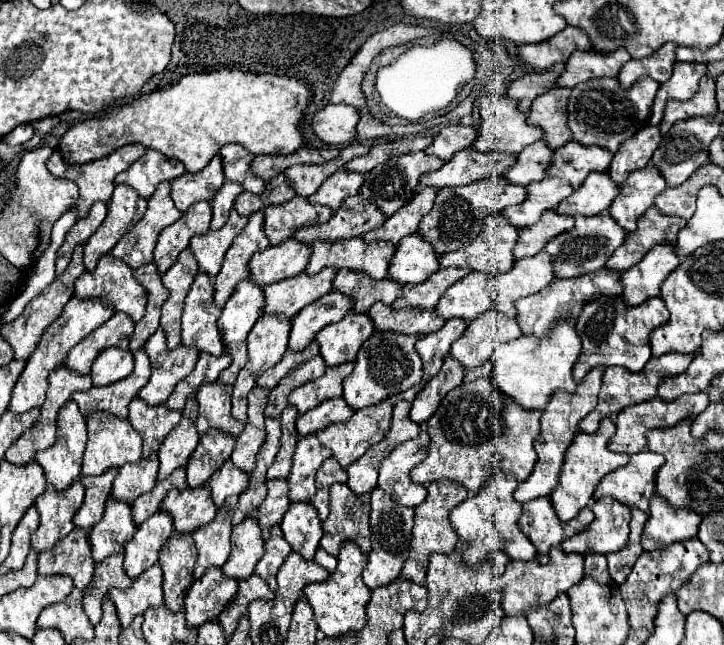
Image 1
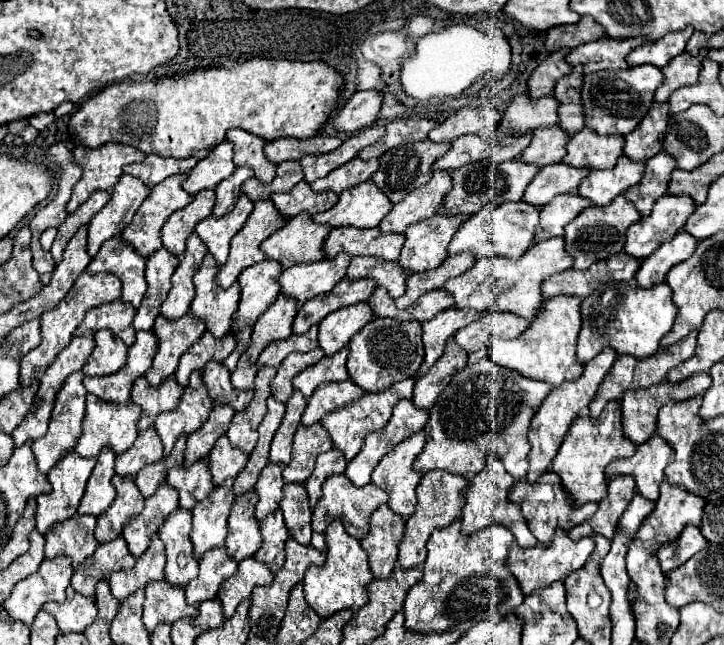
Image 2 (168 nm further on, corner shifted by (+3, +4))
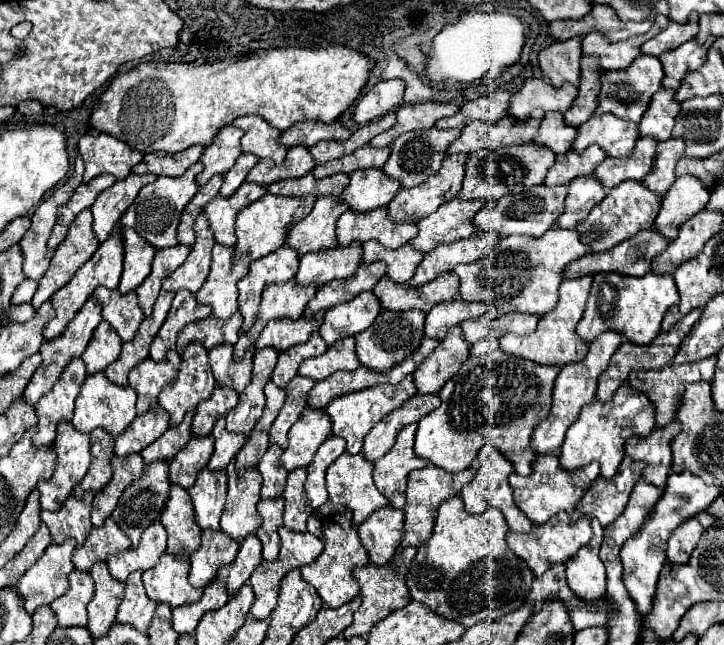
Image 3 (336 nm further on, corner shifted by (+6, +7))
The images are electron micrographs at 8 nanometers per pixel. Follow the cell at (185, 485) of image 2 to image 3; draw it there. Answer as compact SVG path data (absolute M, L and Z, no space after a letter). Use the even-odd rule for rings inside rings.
M192 436L190 442L170 460L170 482L190 488L198 476L198 472L206 466L214 450L214 438L212 436Z

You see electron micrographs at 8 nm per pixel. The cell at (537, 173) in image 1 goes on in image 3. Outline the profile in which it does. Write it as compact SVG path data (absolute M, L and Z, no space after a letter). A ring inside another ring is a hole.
M546 114L534 142L542 146L550 146L556 154L564 154L570 150L576 132L578 130L574 126L566 126L564 114Z

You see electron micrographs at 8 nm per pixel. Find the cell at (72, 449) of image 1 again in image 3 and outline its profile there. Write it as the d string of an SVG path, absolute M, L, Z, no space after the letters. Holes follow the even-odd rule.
M74 358L66 366L64 374L60 374L54 388L38 400L36 406L38 432L34 436L36 446L50 446L54 442L56 426L60 420L70 420L76 396L84 380L86 380L86 366L82 358Z

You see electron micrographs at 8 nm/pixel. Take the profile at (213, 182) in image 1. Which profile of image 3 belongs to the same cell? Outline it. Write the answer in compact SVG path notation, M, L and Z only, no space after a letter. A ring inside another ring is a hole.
M224 126L214 142L204 150L202 154L202 162L204 162L204 172L196 176L198 186L204 186L214 174L226 174L236 158L242 154L240 150L240 138L242 138L242 130L238 130L236 126Z

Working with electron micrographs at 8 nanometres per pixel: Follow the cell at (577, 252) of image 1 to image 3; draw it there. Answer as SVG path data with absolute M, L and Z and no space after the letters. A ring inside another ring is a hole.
M626 180L620 186L612 188L610 194L592 208L590 216L582 220L576 228L582 234L582 242L592 246L592 252L604 252L616 246L618 242L632 238L640 230L648 230L654 226L654 218L658 216L658 206L662 202L660 194L654 194L652 190L646 190L644 182L638 180Z

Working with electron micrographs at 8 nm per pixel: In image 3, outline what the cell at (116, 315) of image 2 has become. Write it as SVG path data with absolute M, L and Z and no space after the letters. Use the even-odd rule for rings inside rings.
M102 286L96 288L92 296L98 298L98 302L102 304L104 320L116 330L122 342L132 340L144 318L142 308L136 300L136 292L132 290L130 294L120 294L118 290L108 290Z

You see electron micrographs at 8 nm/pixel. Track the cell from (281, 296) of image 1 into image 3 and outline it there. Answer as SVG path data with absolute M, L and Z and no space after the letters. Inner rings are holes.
M362 244L336 246L330 250L318 250L302 256L296 280L300 284L324 286L338 278L350 278L362 264Z

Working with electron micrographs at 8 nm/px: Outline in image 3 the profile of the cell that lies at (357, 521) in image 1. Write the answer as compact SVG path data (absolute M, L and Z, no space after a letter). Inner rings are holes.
M344 452L338 460L334 460L332 466L328 466L326 470L326 488L328 488L328 502L322 504L316 514L320 516L330 516L330 514L336 514L336 512L344 512L344 510L352 510L354 512L354 518L352 518L352 524L354 526L360 526L374 510L382 508L382 506L388 506L388 498L384 494L378 492L378 488L374 486L374 480L372 480L372 470L374 470L374 464L370 464L364 454L348 454Z

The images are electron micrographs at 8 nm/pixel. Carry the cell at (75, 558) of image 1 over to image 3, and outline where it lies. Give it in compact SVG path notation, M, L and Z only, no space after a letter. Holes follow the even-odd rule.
M86 492L82 498L66 498L60 510L48 512L42 510L42 522L50 528L52 540L56 544L62 544L66 538L74 538L76 546L82 546L86 540L86 534L92 528L90 522L90 508L92 508L94 492Z

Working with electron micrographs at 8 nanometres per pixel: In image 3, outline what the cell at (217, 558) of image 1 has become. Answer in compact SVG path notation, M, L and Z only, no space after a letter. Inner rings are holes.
M202 470L190 486L188 494L194 502L194 514L196 522L202 530L220 528L220 516L224 510L224 500L226 500L226 470Z

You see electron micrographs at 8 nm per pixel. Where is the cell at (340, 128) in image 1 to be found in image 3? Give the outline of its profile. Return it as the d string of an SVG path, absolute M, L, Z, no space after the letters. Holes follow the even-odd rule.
M400 78L378 82L358 102L356 112L354 112L354 120L358 124L368 124L370 120L376 120L378 116L384 116L384 114L396 110L402 104L404 88L406 88L406 84Z

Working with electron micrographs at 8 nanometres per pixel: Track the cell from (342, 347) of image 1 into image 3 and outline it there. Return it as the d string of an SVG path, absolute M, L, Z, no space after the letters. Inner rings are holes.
M362 292L352 302L336 304L326 310L324 322L320 326L320 336L328 344L334 344L346 336L356 336L364 332L380 312L380 300L372 292Z

